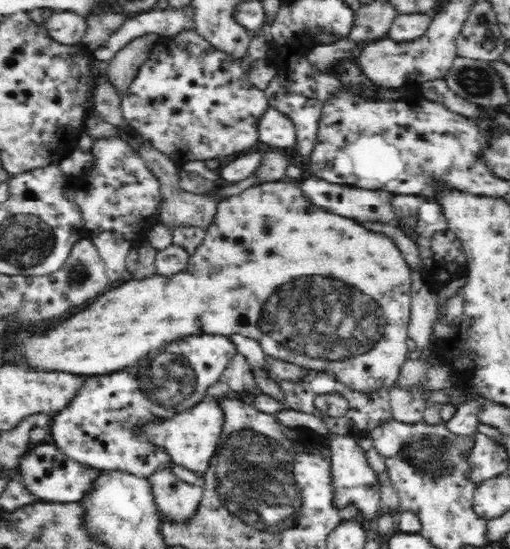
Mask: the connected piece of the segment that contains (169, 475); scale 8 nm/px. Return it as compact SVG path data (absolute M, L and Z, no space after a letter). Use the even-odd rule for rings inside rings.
M160 467L156 469L150 476L152 483L154 498L156 504L161 510L163 520L174 525L188 525L192 521L192 516L196 514L203 498L202 484L192 485L180 480L170 467Z

